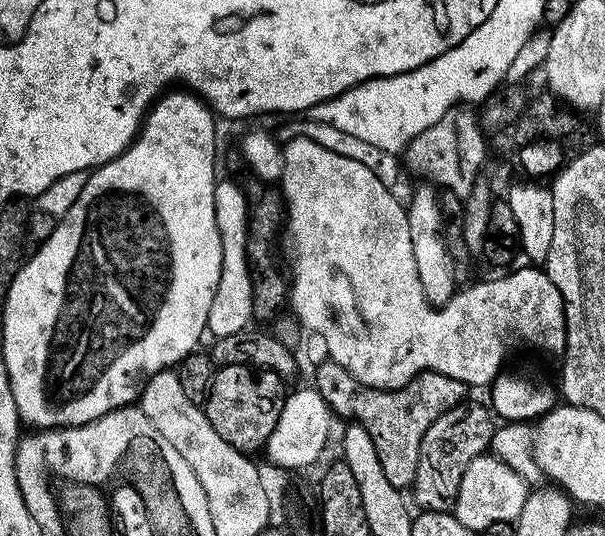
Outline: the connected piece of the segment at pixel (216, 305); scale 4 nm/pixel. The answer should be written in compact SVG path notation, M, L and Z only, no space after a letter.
M219 179L214 185L214 209L216 210L216 230L220 234L220 254L222 265L220 266L220 282L212 294L212 306L208 306L208 322L206 332L214 338L225 338L230 334L240 334L241 331L251 327L254 320L252 310L252 278L250 277L250 215L246 212L246 195L241 183L236 179Z

